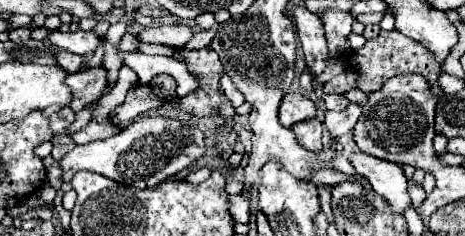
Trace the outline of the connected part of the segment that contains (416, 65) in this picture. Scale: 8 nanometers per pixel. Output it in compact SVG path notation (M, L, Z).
M381 30L377 38L367 40L367 44L361 50L351 52L349 56L349 64L357 70L359 78L357 78L357 88L365 94L379 90L389 78L397 76L397 74L407 74L407 72L417 72L423 74L433 86L437 86L437 76L441 72L441 66L437 64L437 60L433 58L433 52L429 52L427 48L423 48L419 42L399 34L399 30Z

